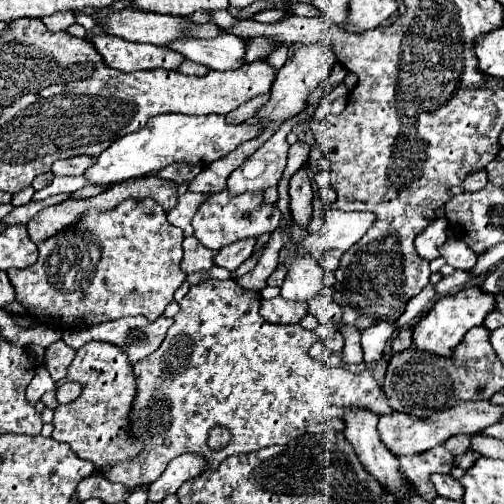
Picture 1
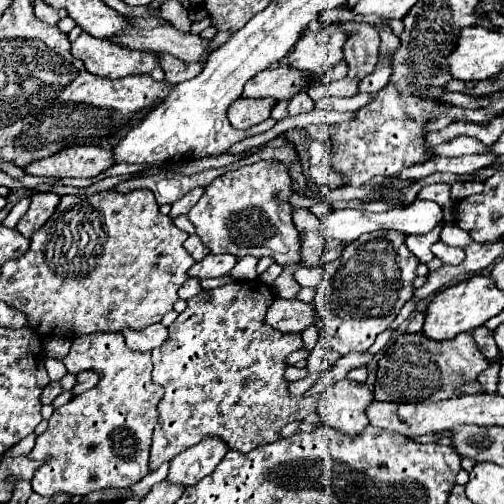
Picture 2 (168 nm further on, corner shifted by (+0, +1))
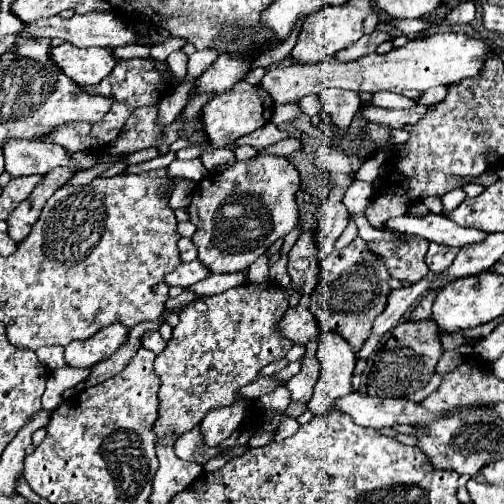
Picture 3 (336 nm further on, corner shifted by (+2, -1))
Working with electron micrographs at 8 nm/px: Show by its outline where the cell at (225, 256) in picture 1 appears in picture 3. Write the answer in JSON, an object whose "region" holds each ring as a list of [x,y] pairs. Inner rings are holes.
{"region":[[[188,262],[188,264],[180,264],[174,272],[170,272],[164,282],[168,286],[182,286],[182,288],[188,288],[200,280],[204,280],[208,276],[208,270],[198,262]]]}

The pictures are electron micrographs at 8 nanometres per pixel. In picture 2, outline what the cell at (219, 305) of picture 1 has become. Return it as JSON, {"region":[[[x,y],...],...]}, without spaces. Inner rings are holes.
{"region":[[[234,282],[214,290],[202,290],[200,296],[190,298],[188,308],[170,324],[168,340],[158,350],[152,350],[152,380],[164,388],[164,396],[158,402],[160,416],[150,448],[150,472],[156,472],[164,462],[210,436],[222,438],[230,450],[250,452],[262,444],[280,440],[280,430],[286,424],[304,420],[316,412],[320,396],[292,396],[288,392],[290,382],[284,378],[288,354],[304,346],[302,336],[278,332],[264,322],[274,292],[264,282],[252,282]]]}

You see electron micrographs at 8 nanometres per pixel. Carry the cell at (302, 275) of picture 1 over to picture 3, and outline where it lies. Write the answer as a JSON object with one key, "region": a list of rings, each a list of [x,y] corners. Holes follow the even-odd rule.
{"region":[[[264,152],[226,170],[208,172],[196,184],[188,206],[190,222],[196,226],[192,242],[198,248],[198,260],[210,274],[248,270],[272,242],[286,236],[298,224],[298,188],[300,176],[288,158]]]}

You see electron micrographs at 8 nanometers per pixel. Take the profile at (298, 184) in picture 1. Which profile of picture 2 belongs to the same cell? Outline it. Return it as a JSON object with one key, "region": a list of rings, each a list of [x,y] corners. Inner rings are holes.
{"region":[[[308,208],[294,210],[294,224],[302,240],[302,264],[304,266],[322,266],[320,256],[324,252],[324,234],[320,230],[320,220]]]}

